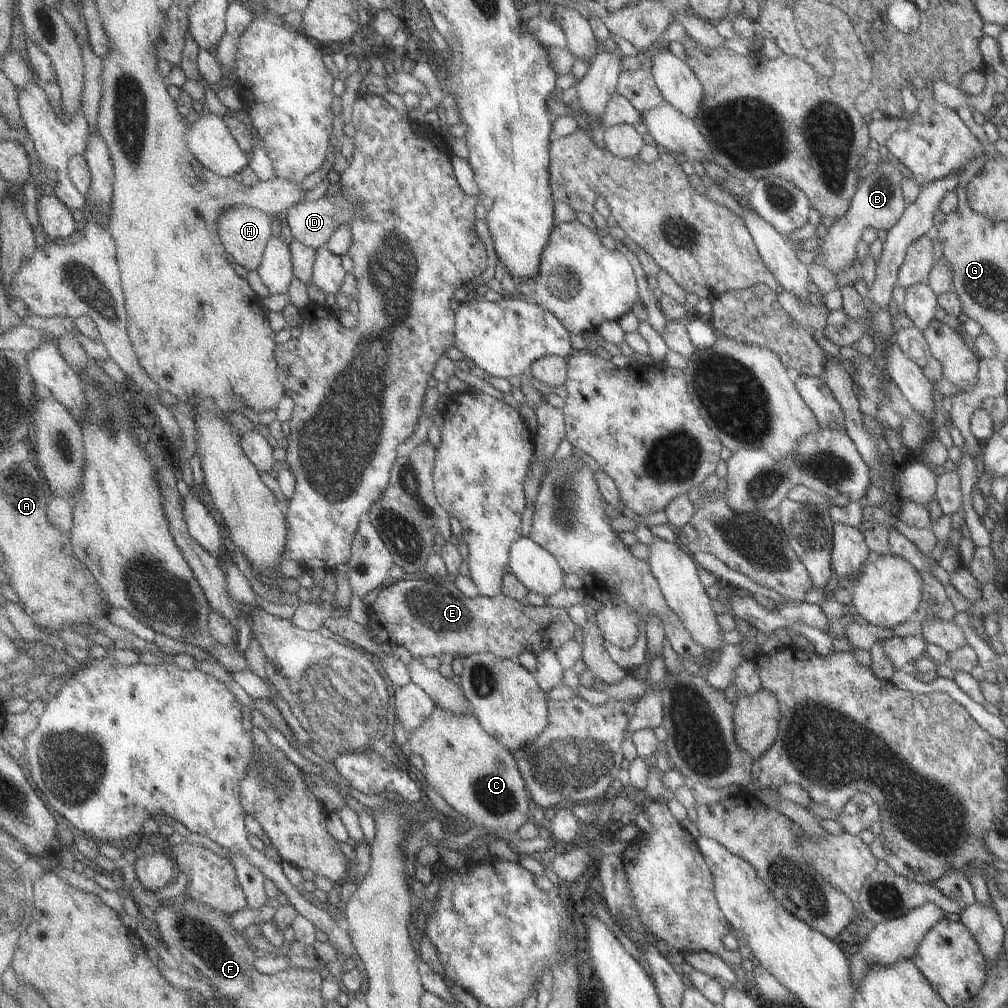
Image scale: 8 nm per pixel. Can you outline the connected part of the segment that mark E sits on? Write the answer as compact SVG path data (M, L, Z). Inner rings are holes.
M426 575L419 579L403 579L379 594L369 607L369 617L368 630L357 625L352 617L338 613L325 626L356 646L376 652L380 658L383 652L392 656L392 646L405 647L413 657L438 657L450 664L448 670L444 670L448 679L455 677L455 662L473 653L491 653L517 661L520 653L532 651L536 656L545 649L556 652L574 638L574 623L566 608L529 606L504 594L482 597L473 593L466 597L451 577L433 580ZM368 638L373 644L368 644Z

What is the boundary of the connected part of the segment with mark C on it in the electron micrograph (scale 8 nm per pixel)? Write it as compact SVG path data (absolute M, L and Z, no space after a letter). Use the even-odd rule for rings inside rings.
M439 707L421 728L408 732L407 736L407 742L401 746L404 754L407 758L413 755L422 757L428 785L473 826L482 826L488 831L517 833L528 820L530 798L514 756L480 727L471 712L459 714Z

